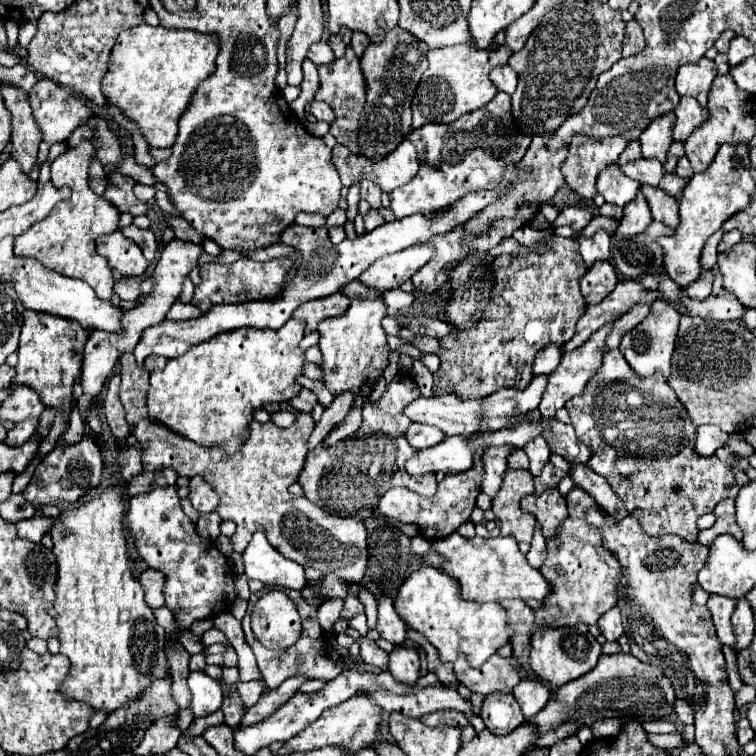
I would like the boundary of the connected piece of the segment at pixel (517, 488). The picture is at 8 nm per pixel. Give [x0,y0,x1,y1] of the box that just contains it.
[492,470,536,542]

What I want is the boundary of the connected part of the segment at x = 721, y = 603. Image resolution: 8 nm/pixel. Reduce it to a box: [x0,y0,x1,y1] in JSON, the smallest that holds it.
[706,594,736,648]

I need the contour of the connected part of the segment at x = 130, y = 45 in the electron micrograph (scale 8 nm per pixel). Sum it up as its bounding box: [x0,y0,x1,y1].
[102,22,218,148]

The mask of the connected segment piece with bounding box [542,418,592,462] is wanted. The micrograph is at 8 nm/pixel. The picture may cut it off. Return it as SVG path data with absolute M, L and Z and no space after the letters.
M546 418L544 422L548 424L548 428L542 432L542 438L546 438L554 454L566 458L568 462L588 462L590 460L592 456L590 448L578 442L572 424L562 424L556 418L550 418L550 420Z

